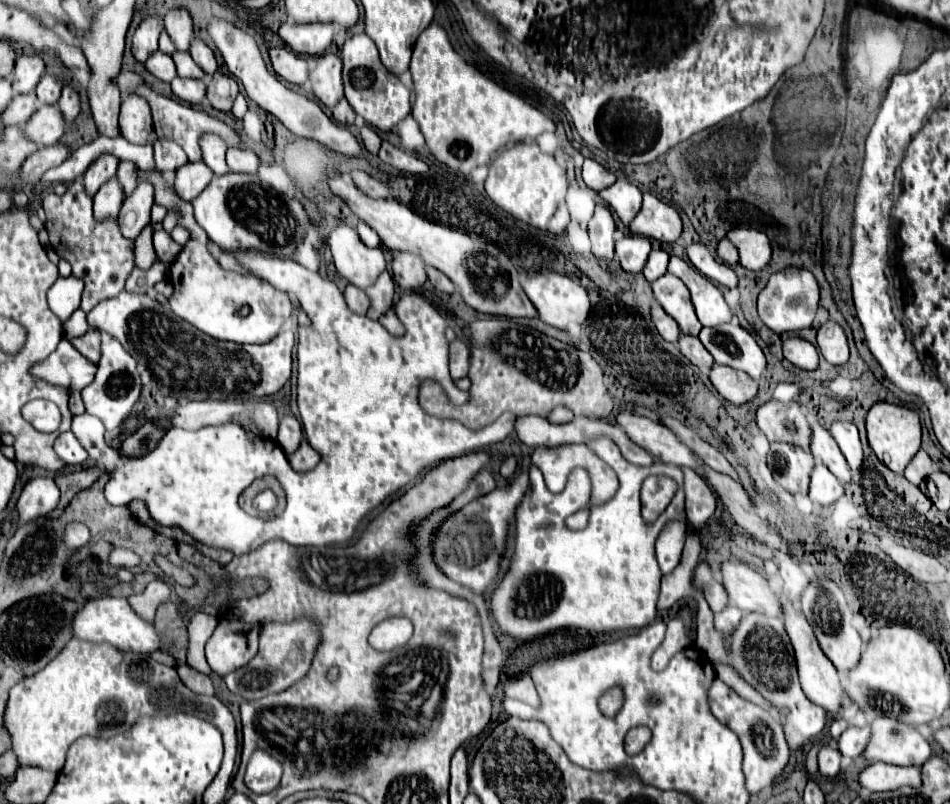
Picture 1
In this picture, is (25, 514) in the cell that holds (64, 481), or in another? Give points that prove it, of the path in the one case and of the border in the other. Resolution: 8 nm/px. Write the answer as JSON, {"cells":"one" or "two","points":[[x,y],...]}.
{"cells":"two","points":[[51,516],[52,511],[55,510],[55,508],[57,508],[60,502],[60,490],[57,486],[57,483],[55,482],[53,474]]}

